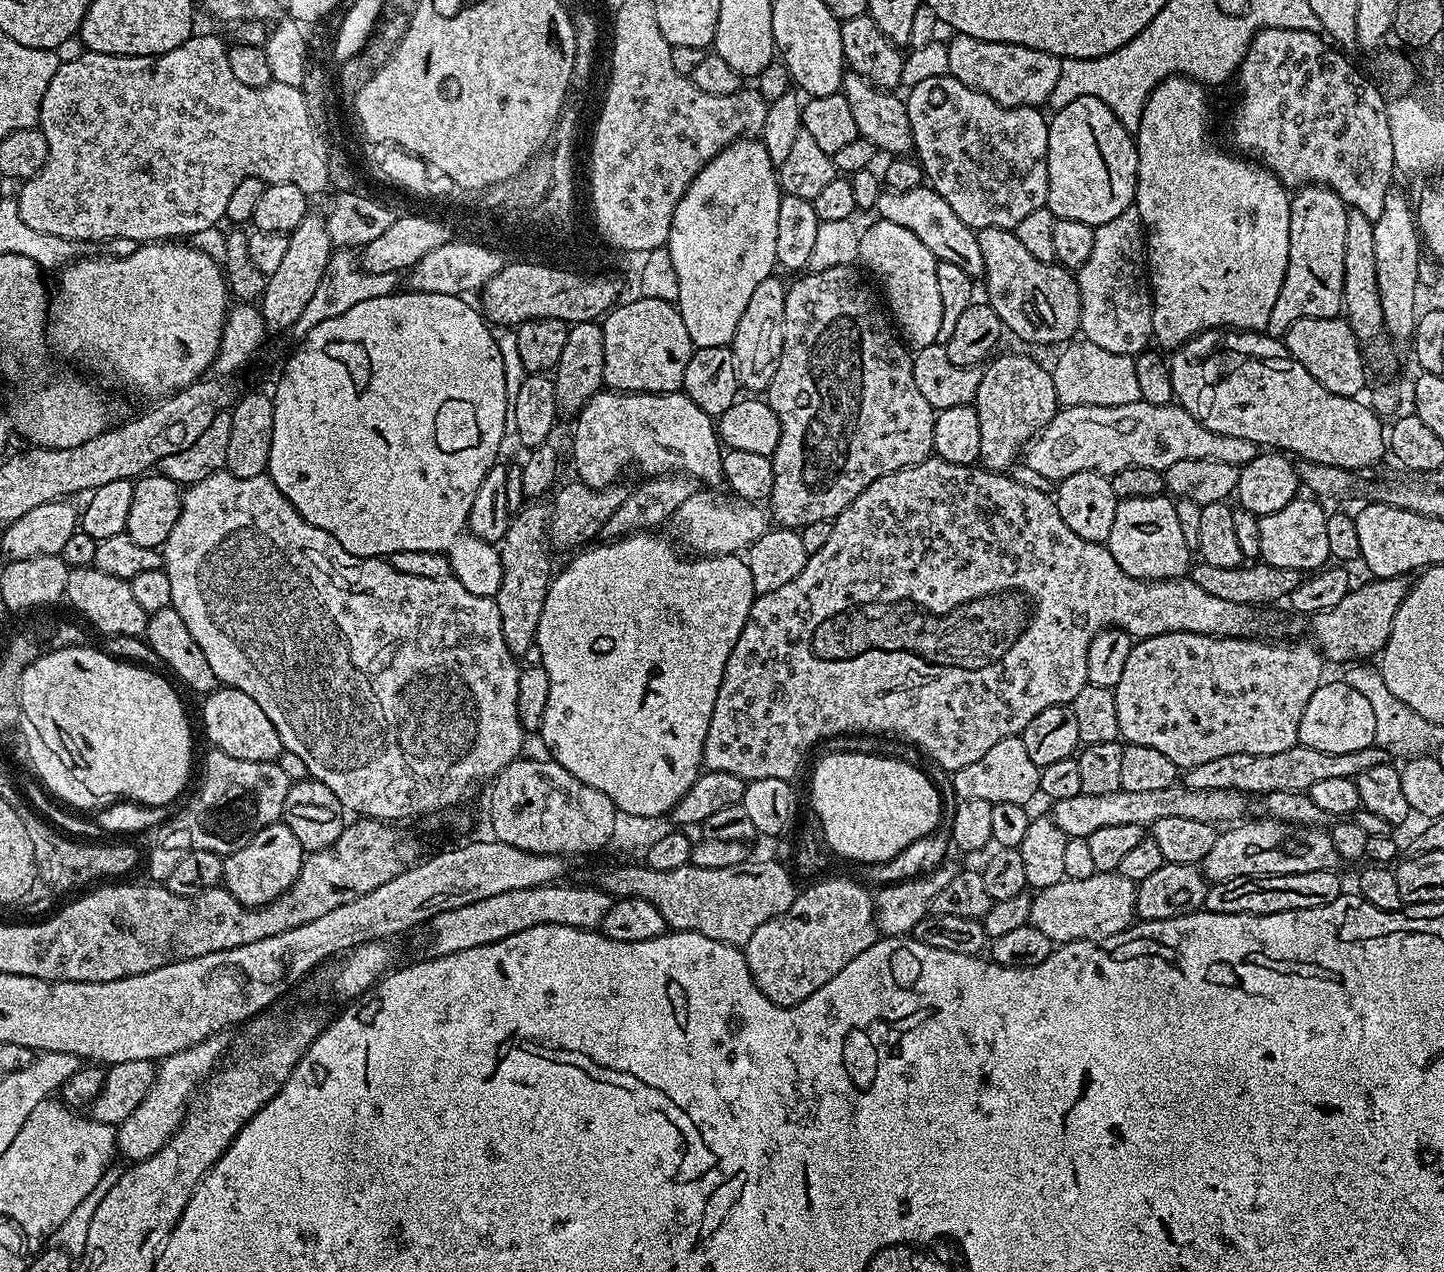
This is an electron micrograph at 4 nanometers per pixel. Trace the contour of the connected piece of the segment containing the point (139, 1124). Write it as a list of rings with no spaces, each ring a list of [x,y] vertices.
[[[220,1034],[211,1036],[159,1061],[154,1086],[150,1086],[146,1098],[142,1098],[134,1114],[130,1114],[130,1118],[126,1118],[116,1128],[116,1146],[121,1157],[124,1155],[128,1162],[145,1160],[158,1154],[158,1150],[166,1146],[168,1139],[178,1131],[181,1122],[184,1121],[188,1105],[197,1095],[198,1089],[225,1059],[224,1038]]]

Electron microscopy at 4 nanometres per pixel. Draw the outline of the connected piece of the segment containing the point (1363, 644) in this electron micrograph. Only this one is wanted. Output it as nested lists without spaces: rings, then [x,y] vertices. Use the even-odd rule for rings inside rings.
[[[1403,576],[1378,580],[1369,579],[1369,584],[1353,587],[1352,591],[1325,612],[1318,612],[1311,617],[1312,636],[1325,661],[1336,664],[1351,665],[1353,662],[1364,662],[1375,657],[1386,646],[1390,638],[1390,626],[1394,626],[1394,614],[1408,594],[1409,581]]]

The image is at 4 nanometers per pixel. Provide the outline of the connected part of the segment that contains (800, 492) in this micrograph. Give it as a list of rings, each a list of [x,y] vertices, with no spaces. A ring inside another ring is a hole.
[[[849,266],[822,270],[821,272],[809,271],[804,274],[806,276],[801,280],[787,285],[786,322],[782,330],[782,358],[778,362],[778,370],[766,393],[767,402],[774,410],[774,414],[778,414],[778,422],[780,423],[778,446],[770,457],[774,470],[770,516],[782,528],[799,530],[810,526],[810,522],[822,522],[823,520],[831,522],[838,514],[842,514],[842,510],[846,510],[846,506],[850,506],[850,502],[854,502],[854,498],[858,498],[858,494],[862,494],[862,490],[866,490],[866,486],[870,486],[870,482],[874,482],[894,470],[914,466],[933,455],[932,443],[934,442],[936,412],[930,406],[930,402],[926,402],[926,398],[922,398],[922,390],[918,390],[918,382],[914,382],[913,353],[906,347],[905,341],[894,331],[893,321],[890,319],[881,297],[877,293],[877,297],[872,293],[873,285],[871,283],[868,285],[855,270],[855,267]]]

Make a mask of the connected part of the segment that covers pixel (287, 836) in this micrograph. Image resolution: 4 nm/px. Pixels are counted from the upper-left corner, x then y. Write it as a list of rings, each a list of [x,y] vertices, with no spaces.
[[[277,822],[258,830],[242,850],[231,852],[224,857],[224,883],[238,902],[242,902],[248,908],[261,908],[264,904],[269,904],[277,900],[298,878],[300,868],[304,865],[306,853],[304,847],[294,838],[294,833],[290,831],[290,826],[282,822]]]

